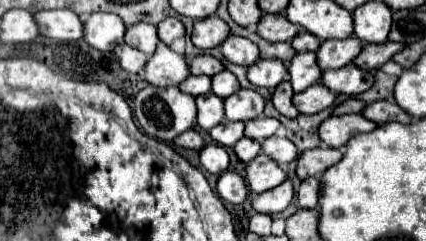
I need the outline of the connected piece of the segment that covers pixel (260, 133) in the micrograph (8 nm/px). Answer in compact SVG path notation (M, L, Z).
M257 117L257 119L251 119L245 123L245 137L249 139L255 139L255 141L263 141L267 137L271 137L277 129L279 129L279 121L277 119L271 119L271 117Z

